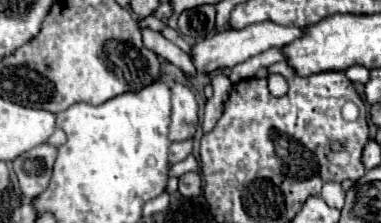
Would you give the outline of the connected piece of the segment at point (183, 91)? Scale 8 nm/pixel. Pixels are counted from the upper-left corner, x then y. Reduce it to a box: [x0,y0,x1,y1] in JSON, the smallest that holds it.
[170,84,198,140]

